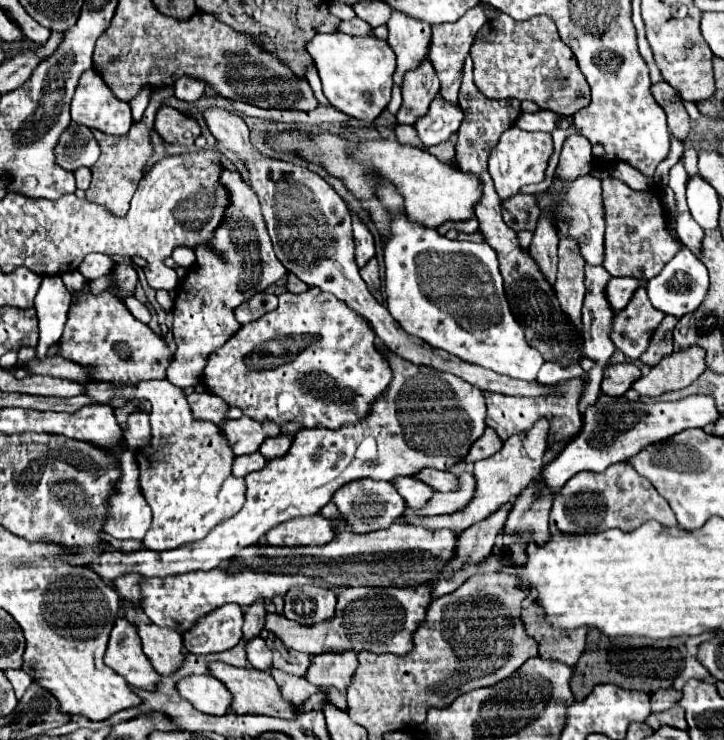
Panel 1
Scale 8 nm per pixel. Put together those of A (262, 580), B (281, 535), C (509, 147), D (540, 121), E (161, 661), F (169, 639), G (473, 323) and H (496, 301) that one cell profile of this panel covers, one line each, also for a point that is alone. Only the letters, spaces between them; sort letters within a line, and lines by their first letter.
A
B
C
D
E F
G H

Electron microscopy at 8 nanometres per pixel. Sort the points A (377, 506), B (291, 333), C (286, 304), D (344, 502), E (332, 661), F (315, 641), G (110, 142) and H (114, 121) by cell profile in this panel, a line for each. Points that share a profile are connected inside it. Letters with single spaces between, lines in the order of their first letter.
A D
B C
E
F
G
H

